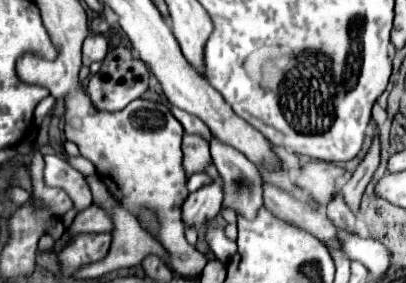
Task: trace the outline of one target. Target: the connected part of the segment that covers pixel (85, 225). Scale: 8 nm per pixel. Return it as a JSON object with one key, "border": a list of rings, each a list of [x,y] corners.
{"border":[[[90,206],[88,210],[80,212],[74,218],[72,226],[66,230],[66,234],[60,240],[56,240],[54,252],[58,252],[72,234],[78,234],[78,232],[108,232],[110,234],[112,230],[114,230],[114,224],[112,220],[108,220],[108,212],[100,206]]]}

